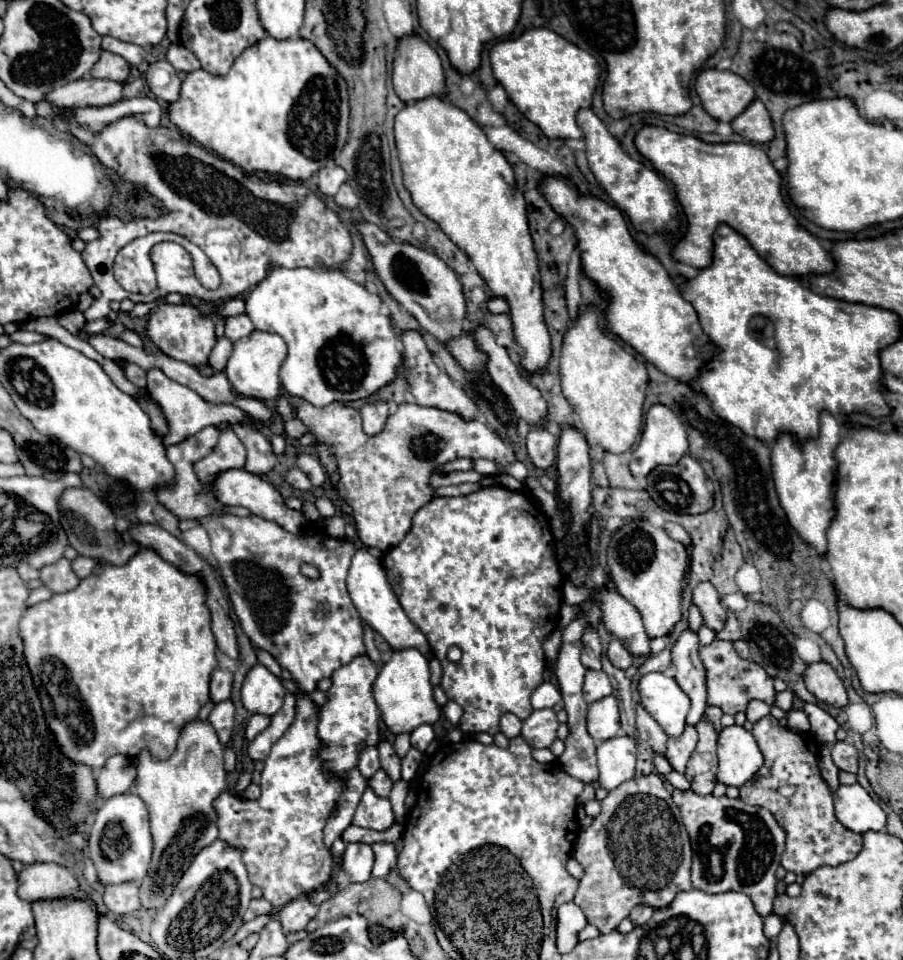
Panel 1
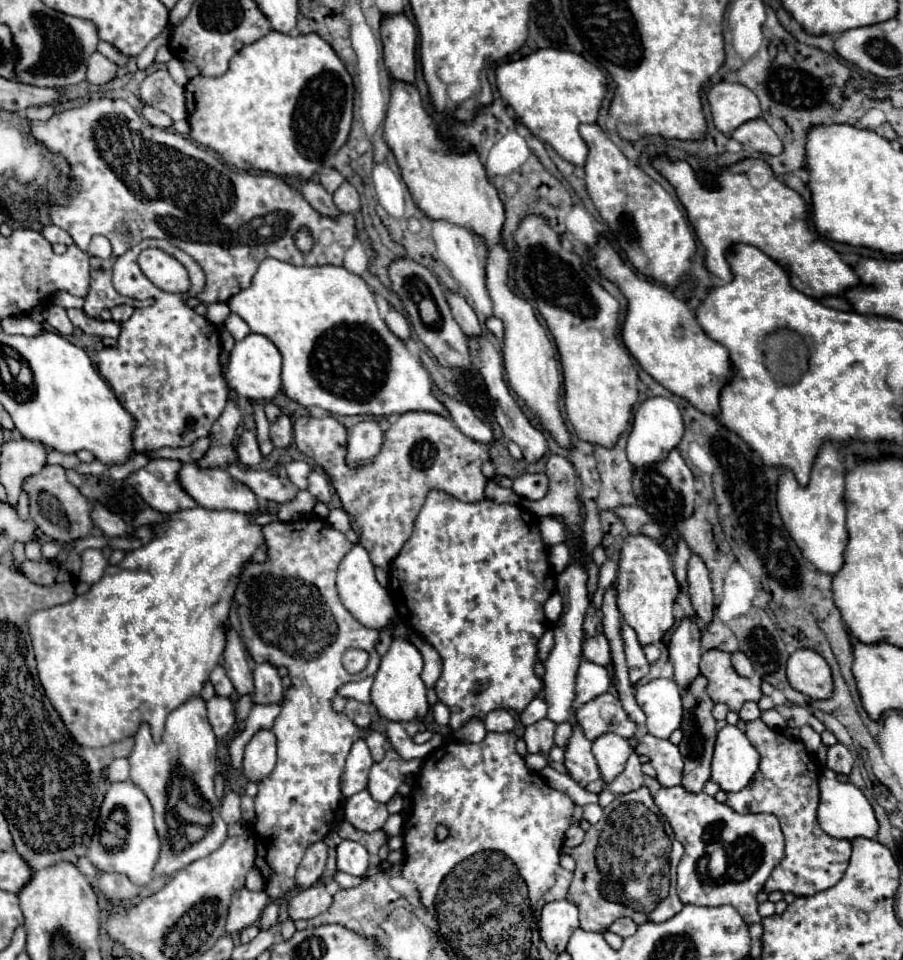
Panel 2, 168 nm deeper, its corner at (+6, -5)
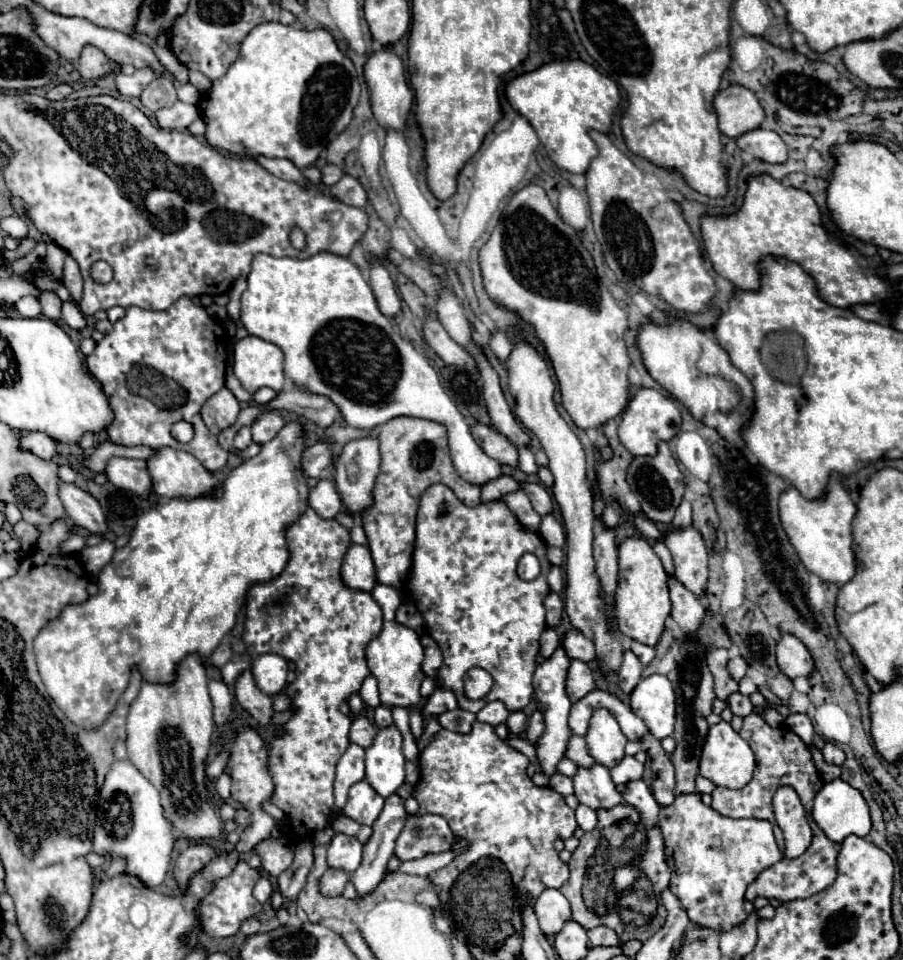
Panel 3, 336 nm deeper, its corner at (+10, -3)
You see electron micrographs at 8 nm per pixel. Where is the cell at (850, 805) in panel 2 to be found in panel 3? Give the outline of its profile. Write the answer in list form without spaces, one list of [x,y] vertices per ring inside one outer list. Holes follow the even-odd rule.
[[[841,779],[829,781],[821,787],[821,791],[815,797],[815,805],[813,805],[813,819],[825,831],[825,835],[831,841],[837,841],[837,843],[841,843],[847,835],[867,837],[869,831],[871,831],[869,807],[867,807],[863,795],[857,789],[853,789],[849,783],[841,781]]]

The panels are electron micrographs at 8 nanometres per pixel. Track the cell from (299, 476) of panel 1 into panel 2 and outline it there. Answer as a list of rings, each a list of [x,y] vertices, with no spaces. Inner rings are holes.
[[[291,461],[285,465],[291,483],[299,489],[307,489],[307,475],[311,473],[311,465],[305,461]]]

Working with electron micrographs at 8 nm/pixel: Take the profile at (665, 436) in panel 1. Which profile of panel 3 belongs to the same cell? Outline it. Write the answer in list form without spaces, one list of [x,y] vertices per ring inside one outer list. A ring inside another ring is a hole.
[[[641,387],[633,399],[629,401],[623,421],[619,425],[619,439],[621,445],[633,455],[655,455],[659,441],[673,439],[681,429],[681,411],[676,401],[665,397],[657,389]]]

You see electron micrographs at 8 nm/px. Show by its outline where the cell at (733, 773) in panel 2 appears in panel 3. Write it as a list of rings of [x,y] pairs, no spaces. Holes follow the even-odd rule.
[[[725,721],[711,725],[703,753],[701,753],[701,763],[699,763],[699,773],[713,781],[715,785],[727,787],[727,789],[741,789],[751,781],[751,775],[755,771],[755,757],[751,747],[741,739],[741,735],[737,731],[733,731],[733,727]]]

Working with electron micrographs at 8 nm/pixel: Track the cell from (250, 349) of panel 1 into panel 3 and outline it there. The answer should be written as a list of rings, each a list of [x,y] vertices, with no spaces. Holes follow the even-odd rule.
[[[247,335],[235,345],[233,373],[249,393],[261,387],[271,387],[279,393],[285,385],[283,351],[261,337]]]

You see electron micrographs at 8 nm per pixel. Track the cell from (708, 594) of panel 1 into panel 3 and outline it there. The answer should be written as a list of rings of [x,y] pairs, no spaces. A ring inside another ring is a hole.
[[[693,527],[681,531],[671,529],[665,535],[665,545],[675,561],[675,577],[685,585],[697,599],[705,597],[707,587],[707,549],[701,533]]]

